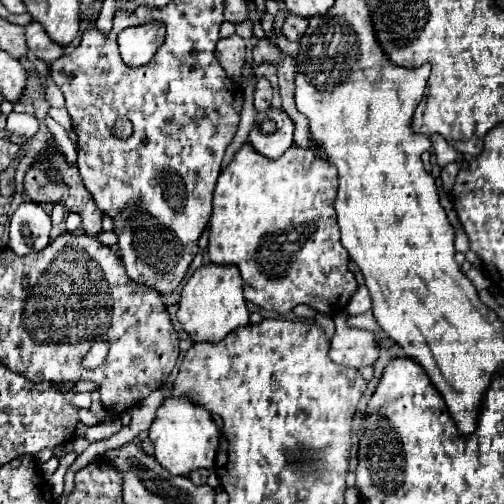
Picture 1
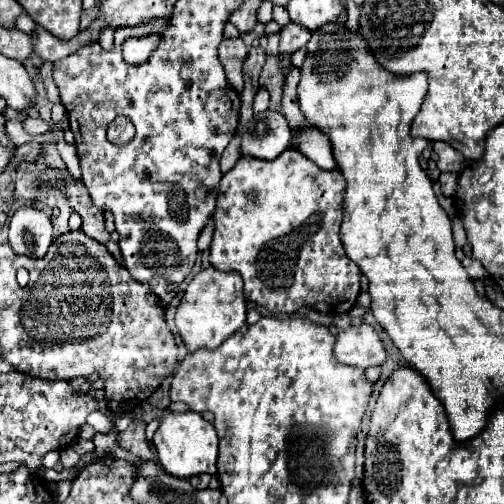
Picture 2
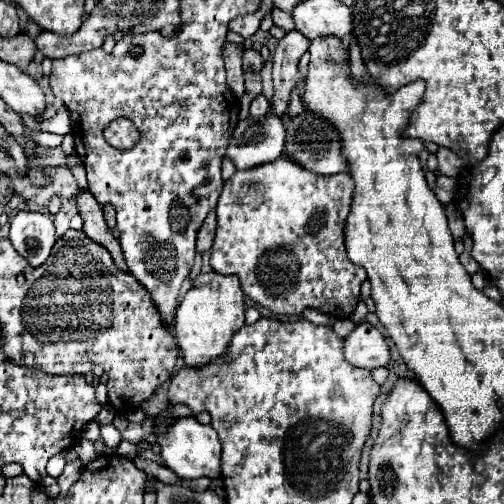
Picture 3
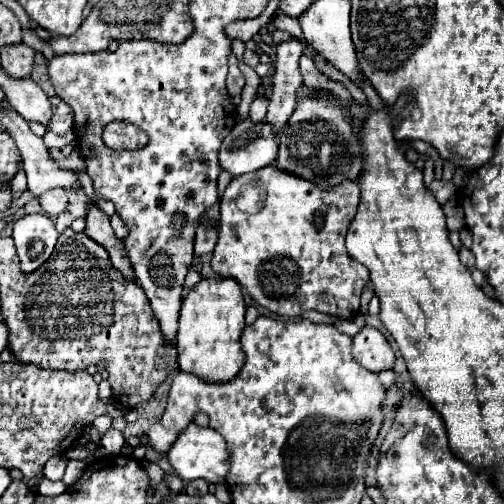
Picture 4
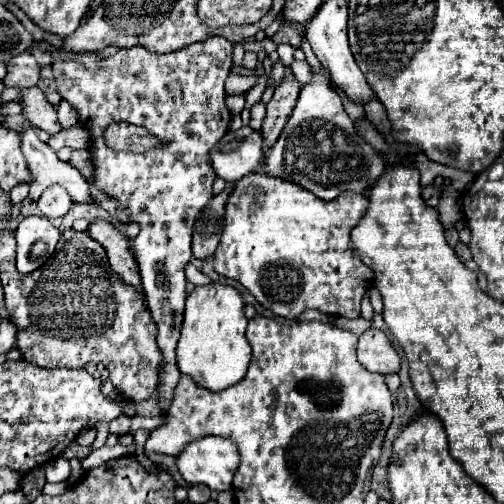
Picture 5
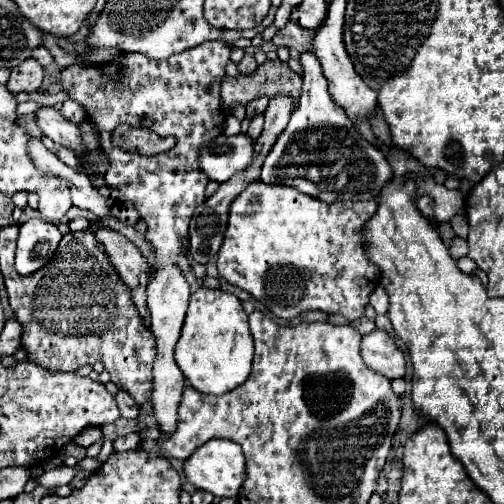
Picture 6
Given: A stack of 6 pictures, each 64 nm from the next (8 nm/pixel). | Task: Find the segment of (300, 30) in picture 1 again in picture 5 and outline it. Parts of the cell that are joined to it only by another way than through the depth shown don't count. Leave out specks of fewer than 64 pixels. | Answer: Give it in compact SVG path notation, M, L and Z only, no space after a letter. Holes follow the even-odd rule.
M278 44L278 56L280 56L280 62L286 66L286 68L290 68L290 64L294 62L294 46L290 46L290 44ZM290 74L288 78L284 78L280 84L276 84L274 96L272 100L266 104L266 118L262 124L264 130L264 140L268 140L268 148L272 148L272 144L276 144L282 128L286 126L294 104L298 100L302 84L296 80L294 74Z

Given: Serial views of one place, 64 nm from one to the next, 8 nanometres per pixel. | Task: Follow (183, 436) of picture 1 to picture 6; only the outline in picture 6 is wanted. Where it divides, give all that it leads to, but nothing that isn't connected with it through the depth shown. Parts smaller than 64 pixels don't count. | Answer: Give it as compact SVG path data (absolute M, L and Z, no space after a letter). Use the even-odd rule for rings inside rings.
M222 438L208 440L202 446L198 446L190 458L184 460L184 474L186 474L188 482L192 482L196 488L208 490L218 498L238 496L238 490L240 490L240 484L244 478L242 448L238 444L234 444L232 440L222 440Z

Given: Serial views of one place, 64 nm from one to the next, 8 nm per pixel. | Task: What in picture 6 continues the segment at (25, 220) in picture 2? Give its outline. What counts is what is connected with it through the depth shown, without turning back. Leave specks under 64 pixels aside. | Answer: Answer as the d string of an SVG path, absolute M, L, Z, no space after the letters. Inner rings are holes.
M30 218L20 224L16 246L16 270L27 276L40 270L56 252L62 234L52 222Z

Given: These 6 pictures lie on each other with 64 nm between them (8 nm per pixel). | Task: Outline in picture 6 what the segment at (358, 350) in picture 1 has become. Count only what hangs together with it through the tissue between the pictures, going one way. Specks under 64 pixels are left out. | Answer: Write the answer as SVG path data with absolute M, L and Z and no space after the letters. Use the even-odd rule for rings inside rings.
M372 330L370 334L362 336L360 356L364 364L386 376L386 378L402 378L406 370L406 360L402 350L394 344L394 340L384 330Z

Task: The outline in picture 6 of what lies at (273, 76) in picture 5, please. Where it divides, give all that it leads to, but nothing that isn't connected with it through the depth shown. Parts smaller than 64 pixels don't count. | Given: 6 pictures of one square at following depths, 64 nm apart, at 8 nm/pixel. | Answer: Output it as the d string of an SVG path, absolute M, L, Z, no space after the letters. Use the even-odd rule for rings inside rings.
M280 60L266 61L258 66L250 76L239 75L236 78L226 76L222 82L222 108L230 112L230 106L242 102L248 104L260 96L276 96L276 94L292 94L294 106L300 96L302 78L290 70L286 62Z

